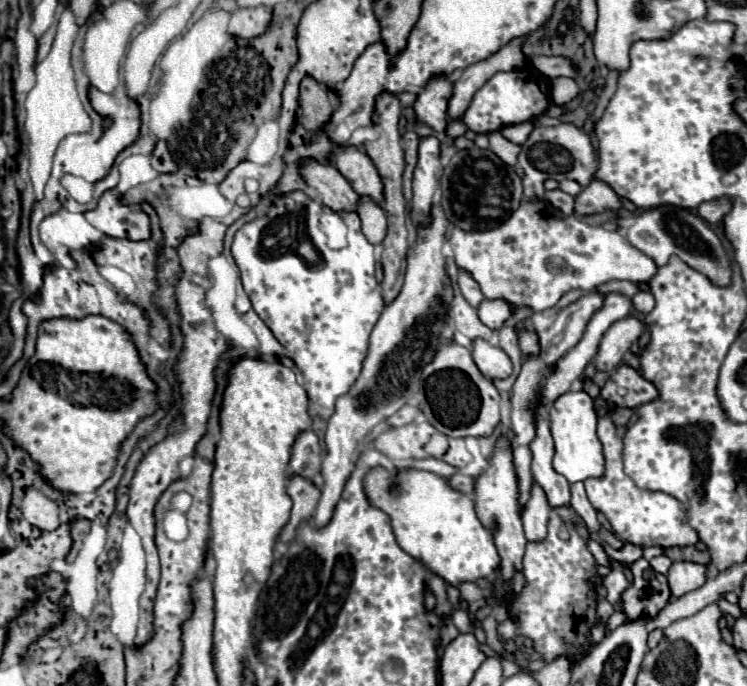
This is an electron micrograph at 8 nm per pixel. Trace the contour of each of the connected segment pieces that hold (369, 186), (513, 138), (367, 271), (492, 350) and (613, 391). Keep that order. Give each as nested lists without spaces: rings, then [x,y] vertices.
[[[345,144],[335,152],[335,168],[349,180],[359,196],[371,196],[377,204],[383,202],[383,186],[373,162],[357,146]]]
[[[523,122],[523,124],[515,124],[515,126],[505,126],[501,130],[501,134],[513,144],[523,144],[527,140],[531,128],[533,128],[533,122]]]
[[[293,190],[277,196],[267,214],[243,224],[231,246],[231,254],[241,270],[243,288],[251,298],[255,312],[269,326],[269,330],[273,330],[273,336],[285,346],[297,370],[303,374],[303,384],[309,396],[309,412],[323,420],[333,414],[335,400],[341,394],[347,394],[361,374],[369,334],[385,306],[381,286],[375,280],[375,248],[363,236],[357,212],[347,214],[349,242],[341,250],[329,248],[327,236],[319,228],[319,218],[325,212],[329,212],[327,206],[313,202],[313,198],[309,198],[303,190]]]
[[[475,338],[471,354],[473,354],[473,362],[477,364],[477,368],[485,378],[495,380],[495,378],[507,378],[511,374],[509,356],[501,348],[491,346],[487,340]]]
[[[621,364],[601,388],[601,398],[607,404],[621,408],[637,408],[643,402],[655,400],[657,396],[659,392],[651,386],[651,382],[647,382],[635,368],[627,364]]]

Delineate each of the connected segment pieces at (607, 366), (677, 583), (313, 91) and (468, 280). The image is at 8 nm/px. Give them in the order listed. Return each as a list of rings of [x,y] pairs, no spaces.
[[[627,316],[615,322],[605,332],[605,338],[601,338],[601,346],[595,358],[595,368],[603,372],[613,372],[621,364],[623,354],[631,348],[633,342],[637,342],[643,328],[645,328],[643,322],[637,320],[635,316]]]
[[[673,562],[669,574],[669,588],[675,598],[693,592],[705,584],[705,566],[695,564],[695,562]]]
[[[303,78],[299,92],[299,108],[297,108],[299,122],[309,132],[313,132],[331,118],[331,112],[333,108],[327,96],[327,88],[321,86],[321,82],[317,82],[315,78]]]
[[[459,268],[459,280],[457,280],[457,284],[459,284],[461,294],[465,296],[465,300],[471,306],[479,306],[479,302],[483,300],[483,294],[481,294],[479,284],[473,280],[473,276],[471,274],[465,274],[465,270]]]

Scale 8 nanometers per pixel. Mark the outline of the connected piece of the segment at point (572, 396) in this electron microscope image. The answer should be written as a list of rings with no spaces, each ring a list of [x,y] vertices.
[[[569,390],[549,404],[549,416],[551,416],[551,434],[555,440],[553,468],[559,474],[563,474],[571,484],[583,482],[587,478],[603,476],[605,460],[603,460],[601,442],[595,434],[597,412],[595,412],[593,398],[585,390]]]

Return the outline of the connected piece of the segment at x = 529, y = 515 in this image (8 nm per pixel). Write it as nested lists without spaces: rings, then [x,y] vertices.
[[[537,482],[531,486],[531,496],[529,502],[523,506],[523,526],[525,526],[525,536],[531,542],[539,542],[547,534],[547,520],[549,520],[549,502],[545,502],[545,492]]]

